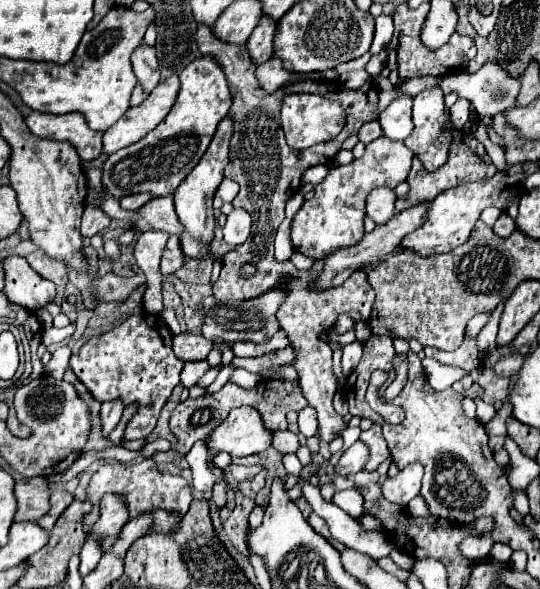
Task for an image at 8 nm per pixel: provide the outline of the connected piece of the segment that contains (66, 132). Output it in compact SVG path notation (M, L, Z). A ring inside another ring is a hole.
M31 112L27 118L27 128L31 134L47 140L67 140L75 146L79 158L83 162L91 162L99 158L101 154L101 138L103 132L93 132L83 116L77 116L77 112L71 114L43 114L43 112Z

